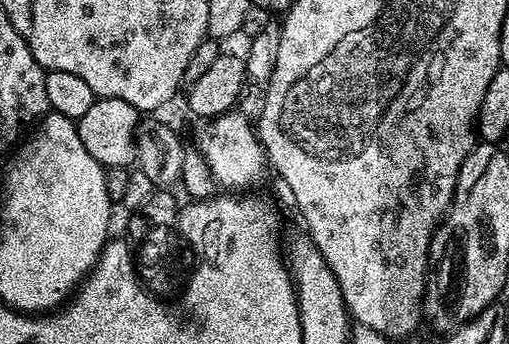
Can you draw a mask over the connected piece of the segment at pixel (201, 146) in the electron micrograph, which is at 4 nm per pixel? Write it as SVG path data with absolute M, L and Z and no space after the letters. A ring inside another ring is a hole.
M240 111L223 113L220 117L212 117L199 133L197 148L205 159L216 186L227 191L247 191L250 185L255 185L263 177L263 172L268 172L269 162L263 145L259 142L256 126Z

